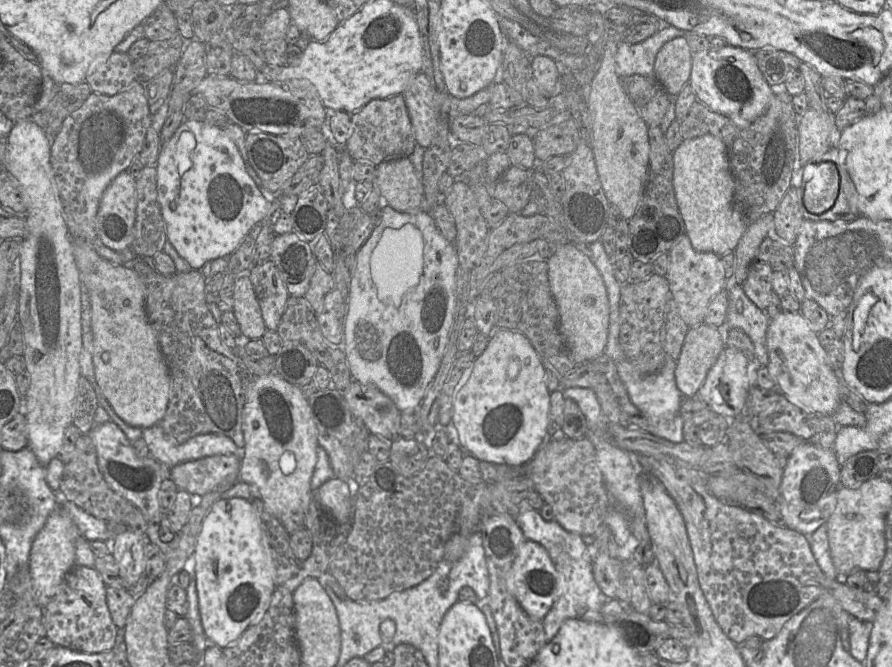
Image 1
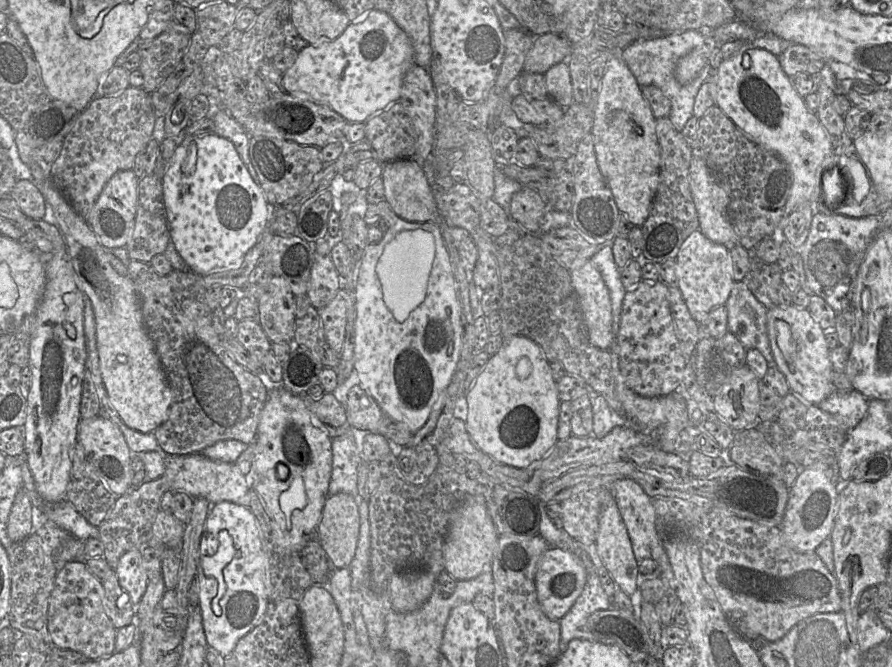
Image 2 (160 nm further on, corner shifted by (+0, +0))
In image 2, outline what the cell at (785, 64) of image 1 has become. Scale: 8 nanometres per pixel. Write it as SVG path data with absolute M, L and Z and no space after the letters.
M792 43L778 57L783 71L789 77L793 77L799 72L818 76L826 66L817 53L805 45L797 43Z

